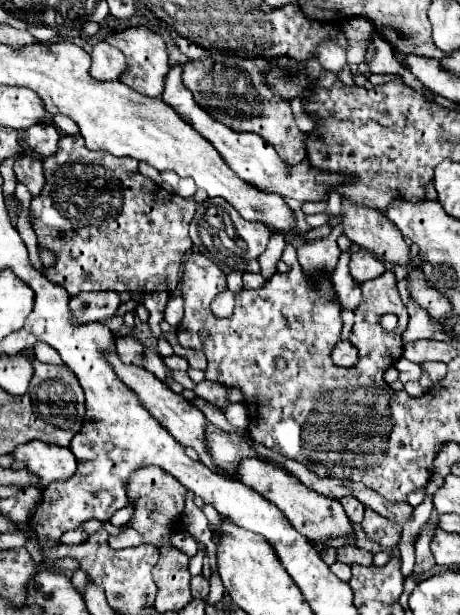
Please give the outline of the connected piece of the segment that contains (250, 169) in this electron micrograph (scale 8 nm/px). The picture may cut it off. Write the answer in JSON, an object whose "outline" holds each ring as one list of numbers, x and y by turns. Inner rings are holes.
{"outline":[[182,64,170,66,170,70,168,70,166,78,164,78,162,100,176,114,180,114,182,120,188,120,188,124,192,124,192,128,196,128,196,132,200,132,200,136,204,136,220,152,220,156,226,160,226,164,230,164,230,168,242,180,248,180,250,184,258,186,264,192,274,192,274,194,280,194,284,198,294,198,294,200,300,200,300,202,318,202,318,200,324,200,324,196,328,192,332,192,336,186,340,186,346,180,340,174,328,174,328,172,320,172,320,170,310,168,308,160,304,160,302,164,294,166,288,172,288,168,278,158,274,148,268,142,264,142,260,136,256,136,254,132,234,132,228,126,224,126,218,120,214,120,212,116,208,116,208,112,204,112,204,108,200,108,194,102,192,92,188,92,188,88,184,88]]}

